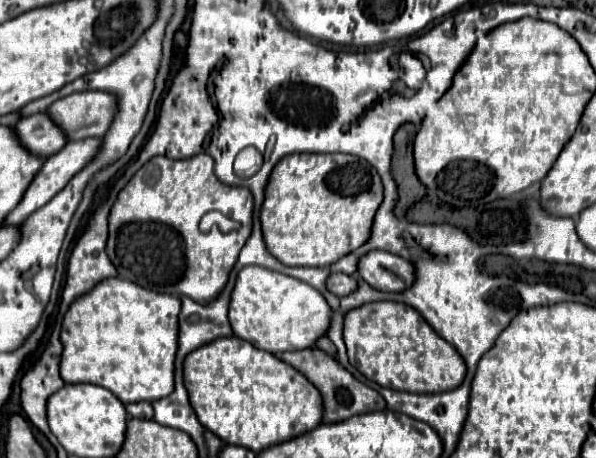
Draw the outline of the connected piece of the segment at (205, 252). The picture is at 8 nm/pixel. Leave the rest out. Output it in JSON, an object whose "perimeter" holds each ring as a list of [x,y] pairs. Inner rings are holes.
{"perimeter":[[[202,152],[184,160],[172,160],[166,156],[156,156],[148,164],[144,164],[134,178],[126,184],[126,188],[118,194],[118,200],[110,212],[110,236],[106,252],[114,266],[118,268],[118,278],[130,280],[138,286],[144,286],[154,292],[164,292],[172,296],[188,296],[194,302],[212,302],[224,290],[228,276],[238,260],[246,238],[252,234],[252,214],[254,214],[254,198],[250,190],[244,186],[230,186],[216,178],[214,160],[210,154]],[[220,210],[228,218],[240,222],[238,230],[220,232],[212,228],[210,232],[200,232],[200,218],[210,212]]]}

